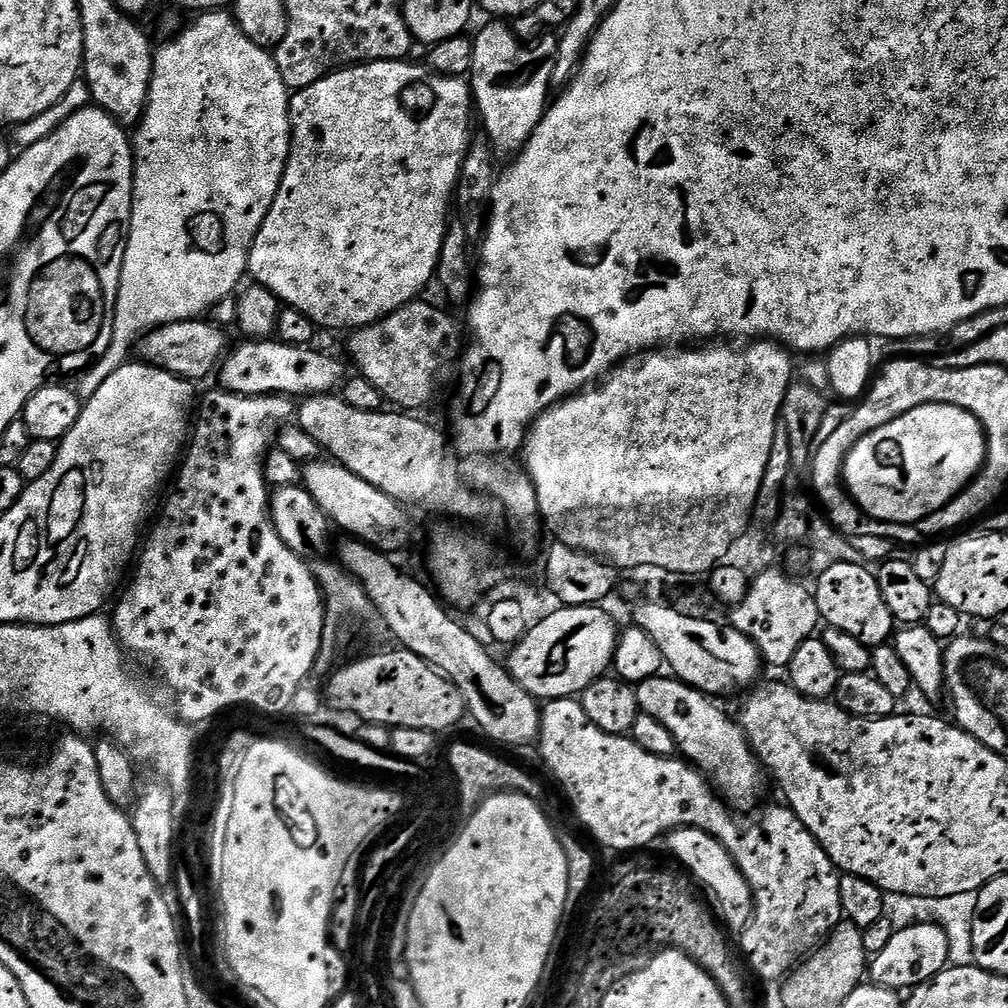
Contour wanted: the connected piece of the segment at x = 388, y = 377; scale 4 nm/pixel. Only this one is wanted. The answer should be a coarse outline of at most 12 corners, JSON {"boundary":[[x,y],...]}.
{"boundary":[[417,298],[349,335],[389,405],[424,408],[459,324]]}

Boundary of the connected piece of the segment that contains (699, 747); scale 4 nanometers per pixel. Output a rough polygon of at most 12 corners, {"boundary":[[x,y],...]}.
{"boundary":[[664,674],[640,711],[733,809],[757,807],[765,769],[715,699]]}

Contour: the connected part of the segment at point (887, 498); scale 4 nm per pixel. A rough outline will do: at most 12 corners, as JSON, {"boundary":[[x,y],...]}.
{"boundary":[[927,404],[844,459],[847,495],[915,525],[987,459],[974,414]]}

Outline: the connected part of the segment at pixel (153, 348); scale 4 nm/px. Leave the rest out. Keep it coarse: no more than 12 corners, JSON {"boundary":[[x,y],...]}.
{"boundary":[[204,318],[141,335],[139,359],[185,382],[204,380],[226,355]]}

